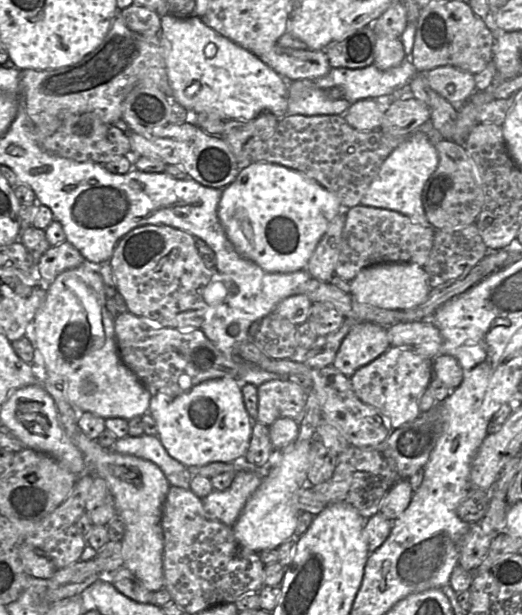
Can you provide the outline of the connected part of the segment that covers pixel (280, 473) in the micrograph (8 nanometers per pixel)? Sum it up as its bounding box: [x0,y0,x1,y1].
[232,440,311,552]

